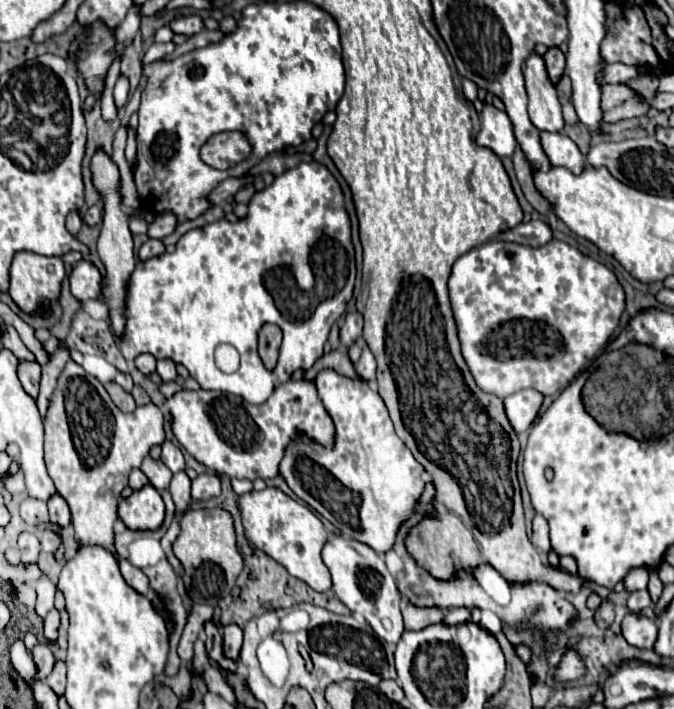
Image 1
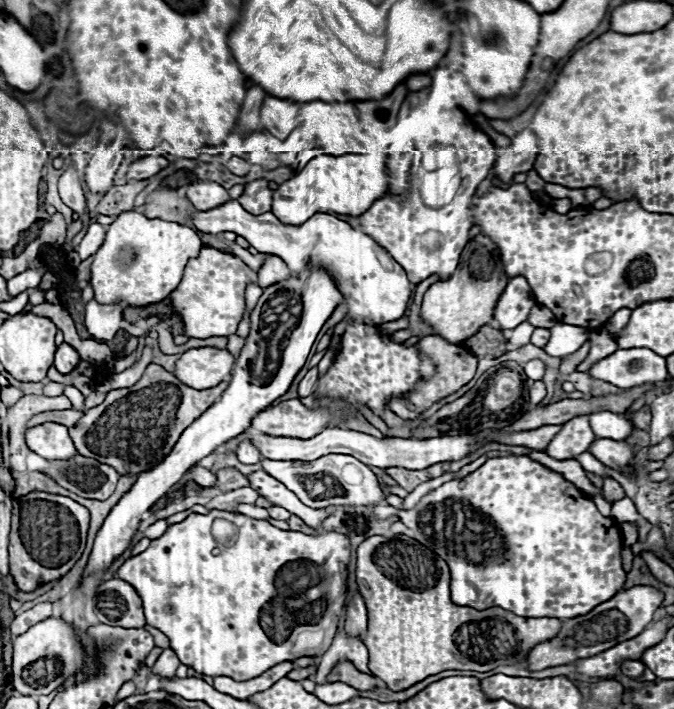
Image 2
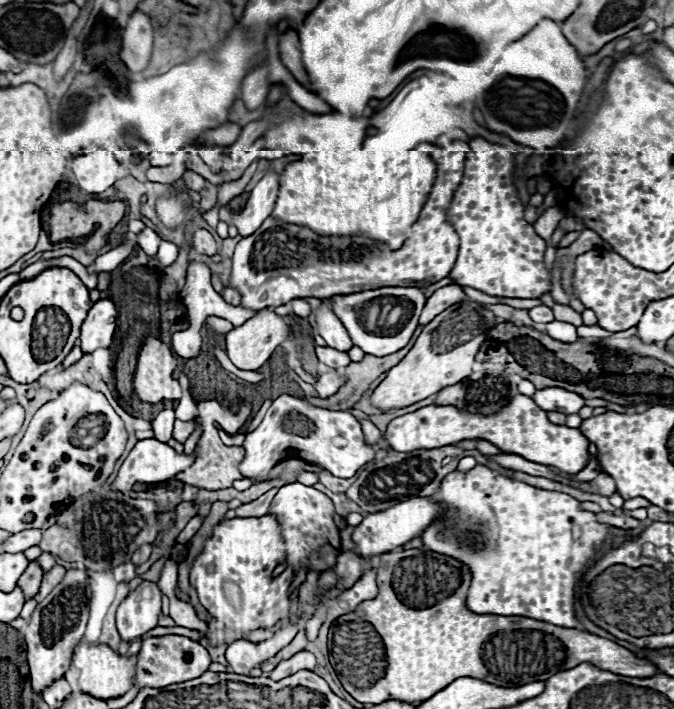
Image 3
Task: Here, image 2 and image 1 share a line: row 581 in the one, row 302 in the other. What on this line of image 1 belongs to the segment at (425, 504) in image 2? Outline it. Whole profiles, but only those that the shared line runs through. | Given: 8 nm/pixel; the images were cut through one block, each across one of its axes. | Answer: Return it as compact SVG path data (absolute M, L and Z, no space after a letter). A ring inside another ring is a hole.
M498 240L476 246L454 262L448 290L462 356L476 384L500 398L524 388L534 388L544 396L564 390L606 348L626 306L616 276L562 240L538 248Z

